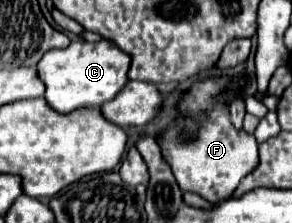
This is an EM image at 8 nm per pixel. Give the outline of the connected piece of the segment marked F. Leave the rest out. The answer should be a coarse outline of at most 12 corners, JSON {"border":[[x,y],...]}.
{"border":[[223,79],[179,103],[193,143],[159,141],[181,191],[225,201],[259,163],[255,137],[215,101]]}

